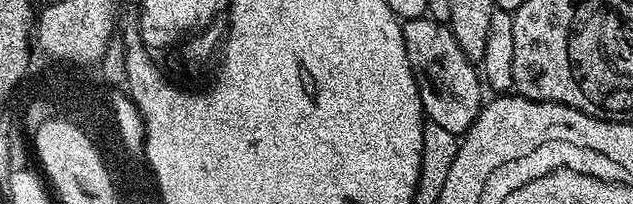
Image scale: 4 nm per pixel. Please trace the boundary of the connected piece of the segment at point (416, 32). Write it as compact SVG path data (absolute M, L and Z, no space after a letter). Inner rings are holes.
M431 16L407 19L400 31L410 68L416 74L425 119L446 128L446 132L462 136L474 124L482 105L482 78L477 67L462 52L458 40L454 40L451 26Z

